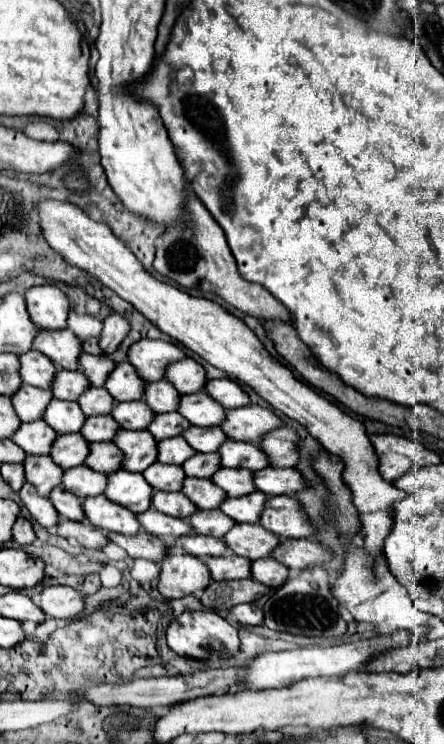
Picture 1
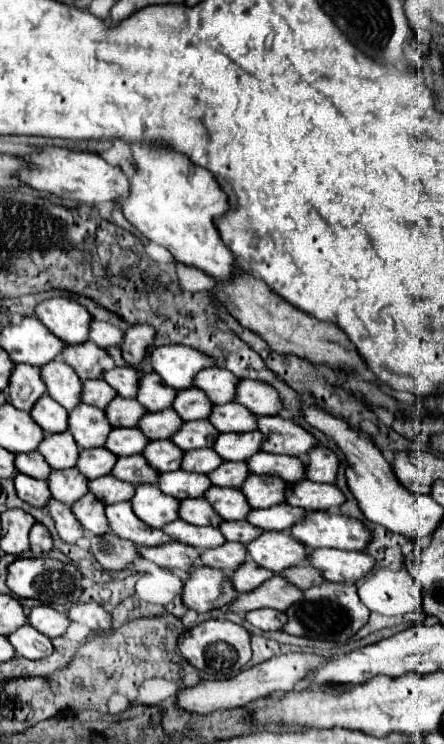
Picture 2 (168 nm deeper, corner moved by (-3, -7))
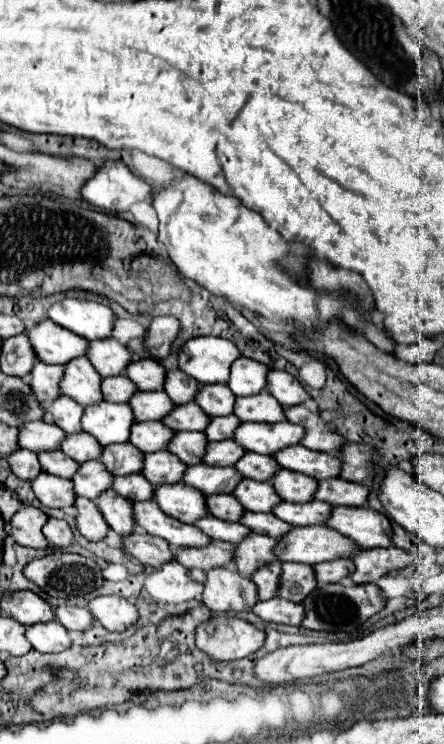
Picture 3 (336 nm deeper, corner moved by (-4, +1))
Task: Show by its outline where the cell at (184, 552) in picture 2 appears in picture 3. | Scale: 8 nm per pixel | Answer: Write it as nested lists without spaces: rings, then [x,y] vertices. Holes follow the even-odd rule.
[[[213,540],[201,548],[177,548],[173,552],[175,562],[183,564],[185,568],[201,568],[211,570],[219,566],[229,566],[233,560],[233,544]]]

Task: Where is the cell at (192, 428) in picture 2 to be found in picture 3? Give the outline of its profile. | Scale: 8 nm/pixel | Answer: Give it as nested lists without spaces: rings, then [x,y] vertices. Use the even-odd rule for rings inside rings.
[[[229,414],[229,416],[217,416],[209,420],[209,426],[205,428],[205,436],[207,440],[227,440],[233,438],[233,430],[239,426],[241,422],[237,420],[237,416]]]

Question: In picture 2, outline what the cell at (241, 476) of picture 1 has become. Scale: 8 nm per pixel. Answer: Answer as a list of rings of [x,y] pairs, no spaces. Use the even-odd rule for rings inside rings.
[[[252,474],[240,488],[252,508],[270,508],[286,502],[288,484],[276,476]]]

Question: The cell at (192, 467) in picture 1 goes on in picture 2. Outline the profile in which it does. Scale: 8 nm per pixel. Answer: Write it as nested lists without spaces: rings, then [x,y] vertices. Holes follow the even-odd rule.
[[[224,462],[220,468],[210,472],[208,476],[210,476],[212,484],[240,488],[244,484],[244,480],[250,476],[250,470],[248,470],[248,464],[244,464],[244,462]]]

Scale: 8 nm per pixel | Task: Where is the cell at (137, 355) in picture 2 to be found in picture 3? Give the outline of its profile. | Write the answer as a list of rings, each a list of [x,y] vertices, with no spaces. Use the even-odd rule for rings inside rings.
[[[155,316],[151,318],[151,326],[145,334],[143,348],[147,350],[149,356],[161,360],[169,356],[171,344],[177,338],[179,332],[179,320],[173,316]]]

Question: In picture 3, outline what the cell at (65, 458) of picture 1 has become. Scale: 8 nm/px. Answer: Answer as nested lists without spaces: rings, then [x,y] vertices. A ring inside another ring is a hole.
[[[125,442],[125,444],[109,444],[103,448],[103,454],[99,458],[105,468],[113,474],[113,476],[123,476],[123,474],[131,474],[131,472],[141,472],[141,452]]]

